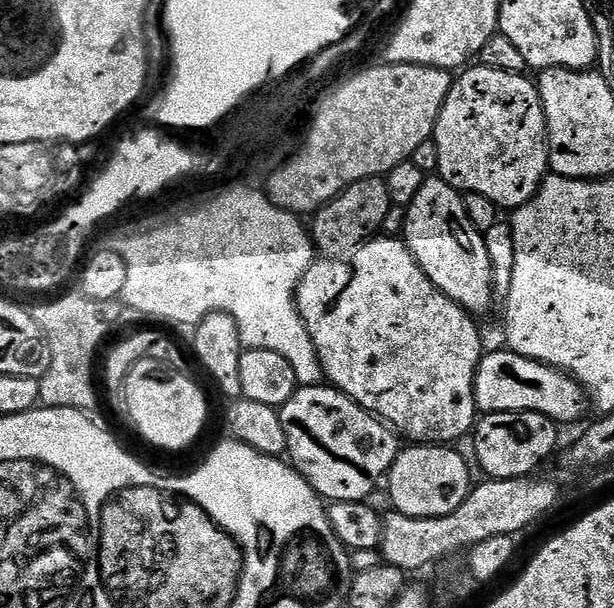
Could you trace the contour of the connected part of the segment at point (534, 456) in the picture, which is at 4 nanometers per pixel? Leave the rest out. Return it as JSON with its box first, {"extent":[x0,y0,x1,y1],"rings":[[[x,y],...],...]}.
{"extent":[471,412,560,478],"rings":[[[498,412],[485,414],[477,421],[474,433],[471,435],[472,450],[476,453],[476,462],[485,470],[488,478],[526,478],[537,473],[536,470],[556,450],[560,442],[557,423],[551,418],[542,416],[539,412]]]}

